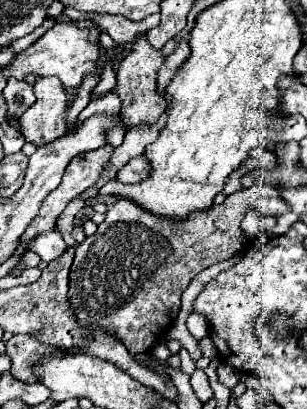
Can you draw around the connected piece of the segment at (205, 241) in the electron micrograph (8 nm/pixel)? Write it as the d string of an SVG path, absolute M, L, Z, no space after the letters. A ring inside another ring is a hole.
M255 182L237 194L227 196L223 204L213 206L215 222L211 218L205 220L205 214L209 214L211 210L193 212L187 220L177 222L149 214L147 210L129 200L117 200L107 210L107 216L97 226L97 232L93 236L87 236L85 242L79 244L75 250L75 260L71 266L71 280L69 280L69 302L71 306L75 306L77 320L83 326L97 324L105 328L117 340L121 340L133 356L139 352L149 352L153 342L155 344L159 342L161 332L165 334L167 328L171 328L173 320L177 318L181 308L181 294L189 286L189 282L201 270L221 260L229 260L233 254L241 252L241 248L245 246L245 236L239 224L248 208L256 209L262 216L279 216L283 212L289 212L289 206L285 206L285 202L279 198L279 188L269 184L262 185L260 182Z

